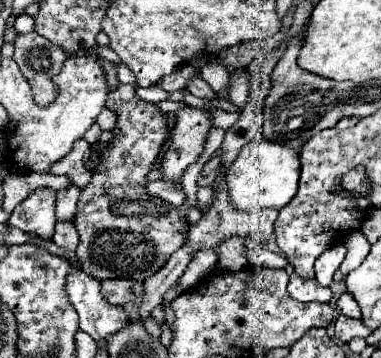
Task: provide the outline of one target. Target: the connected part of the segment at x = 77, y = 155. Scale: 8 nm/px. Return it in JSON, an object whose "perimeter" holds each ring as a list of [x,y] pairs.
{"perimeter":[[[82,138],[74,144],[72,152],[66,158],[62,158],[60,162],[56,162],[56,166],[50,168],[50,174],[66,174],[78,188],[86,188],[92,178],[92,172],[86,168],[86,160],[90,158],[90,154],[90,144]]]}

